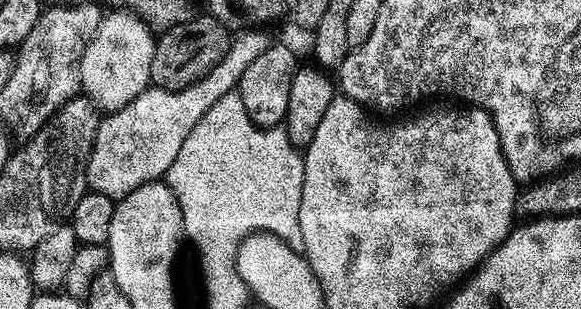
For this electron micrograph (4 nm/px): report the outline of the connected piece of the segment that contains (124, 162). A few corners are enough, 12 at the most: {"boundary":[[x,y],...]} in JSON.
{"boundary":[[256,28],[182,90],[99,121],[87,187],[117,200],[166,175],[192,128],[266,50]]}

